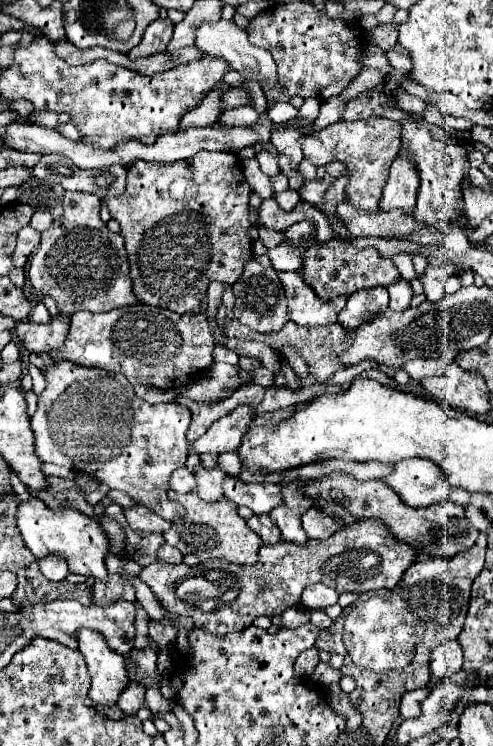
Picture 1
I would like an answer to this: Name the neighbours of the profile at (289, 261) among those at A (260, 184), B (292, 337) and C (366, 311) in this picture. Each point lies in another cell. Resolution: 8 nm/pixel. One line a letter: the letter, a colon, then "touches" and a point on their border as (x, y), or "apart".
A: apart
B: apart
C: apart

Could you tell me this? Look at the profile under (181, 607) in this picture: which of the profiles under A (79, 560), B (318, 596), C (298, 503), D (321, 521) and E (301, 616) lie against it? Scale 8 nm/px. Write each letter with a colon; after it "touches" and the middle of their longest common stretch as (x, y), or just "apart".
A: apart
B: touches (318, 582)
C: touches (294, 542)
D: touches (326, 538)
E: touches (287, 609)

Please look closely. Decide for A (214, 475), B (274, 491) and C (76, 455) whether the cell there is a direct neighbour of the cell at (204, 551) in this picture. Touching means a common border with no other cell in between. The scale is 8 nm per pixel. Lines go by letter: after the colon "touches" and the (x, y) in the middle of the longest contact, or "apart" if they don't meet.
A: touches (204, 500)
B: touches (230, 500)
C: touches (178, 503)

